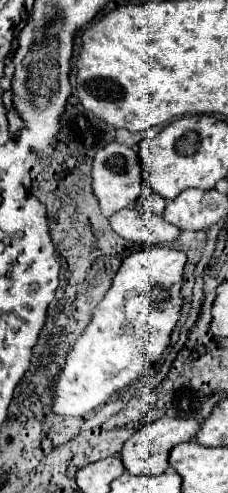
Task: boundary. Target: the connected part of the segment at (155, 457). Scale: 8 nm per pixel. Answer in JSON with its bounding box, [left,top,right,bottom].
[121,418,199,474]

